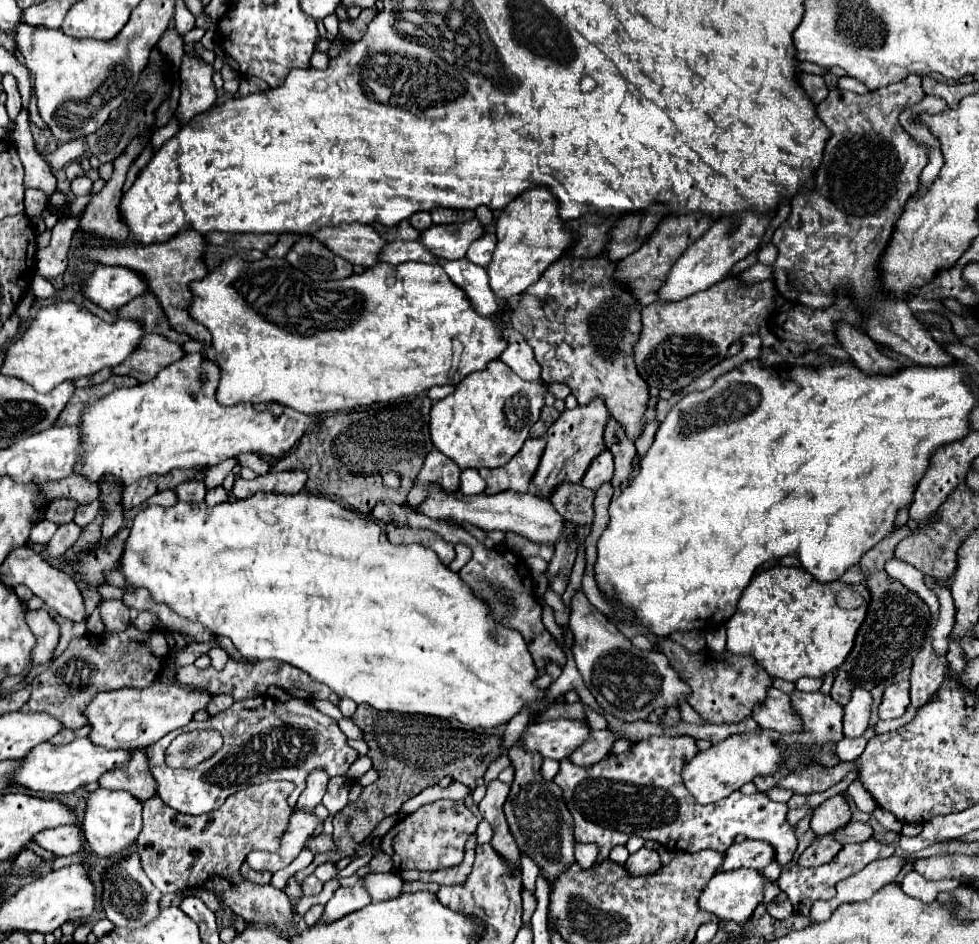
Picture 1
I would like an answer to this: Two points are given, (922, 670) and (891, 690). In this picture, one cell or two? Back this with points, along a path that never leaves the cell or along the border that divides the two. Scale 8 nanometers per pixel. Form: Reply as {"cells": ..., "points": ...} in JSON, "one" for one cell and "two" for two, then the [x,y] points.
{"cells":"two","points":[[880,720],[886,721],[898,719],[906,713],[907,707],[910,705],[910,682],[908,682]]}

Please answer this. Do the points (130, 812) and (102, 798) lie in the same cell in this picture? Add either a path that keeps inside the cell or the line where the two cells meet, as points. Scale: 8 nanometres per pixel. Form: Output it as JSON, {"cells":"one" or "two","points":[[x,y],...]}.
{"cells":"one","points":[[116,801]]}

